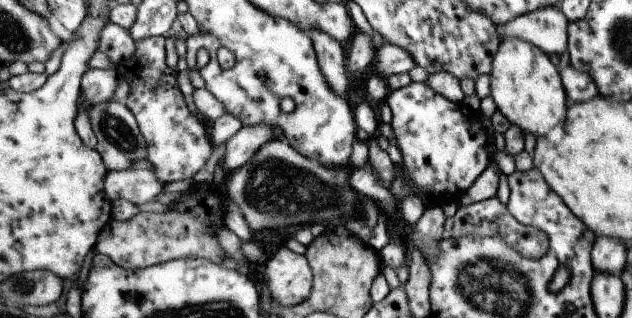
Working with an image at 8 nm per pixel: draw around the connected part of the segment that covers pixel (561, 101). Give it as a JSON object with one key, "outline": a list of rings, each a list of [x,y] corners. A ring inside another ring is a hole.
{"outline":[[[506,37],[499,45],[489,75],[491,96],[499,111],[523,133],[544,137],[557,123],[562,123],[566,111],[566,90],[560,84],[556,68],[549,56],[528,41]]]}

